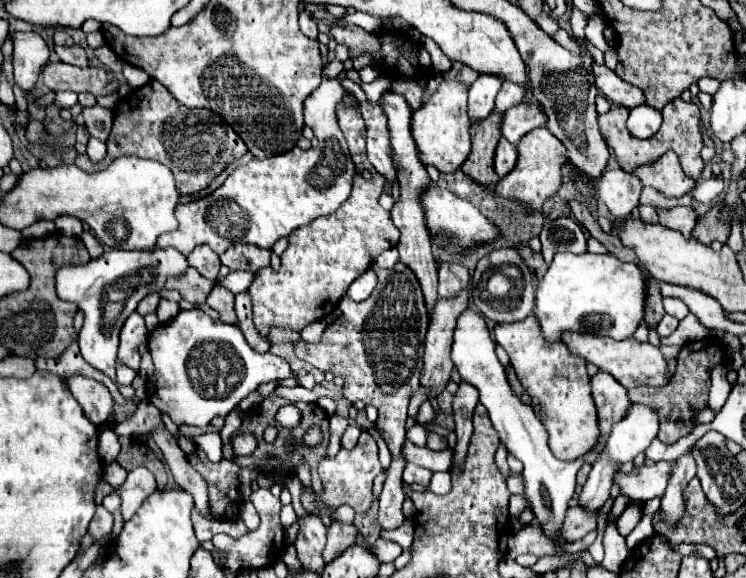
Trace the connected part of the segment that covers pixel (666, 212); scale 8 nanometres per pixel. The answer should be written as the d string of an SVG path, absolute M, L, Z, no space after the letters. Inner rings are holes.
M674 207L674 209L658 209L660 223L682 231L682 235L690 235L696 223L696 213L692 207Z

